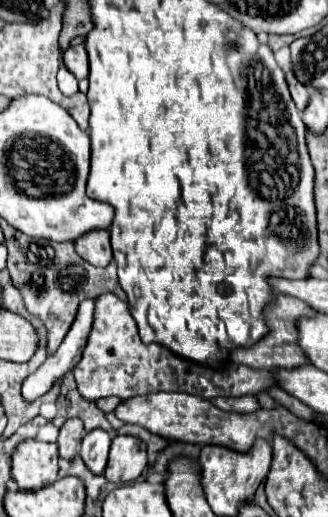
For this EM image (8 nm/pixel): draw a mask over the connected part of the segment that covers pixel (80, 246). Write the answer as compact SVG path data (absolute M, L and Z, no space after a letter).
M98 229L82 235L74 241L78 255L86 259L90 265L106 267L112 261L112 247L110 247L110 231Z

